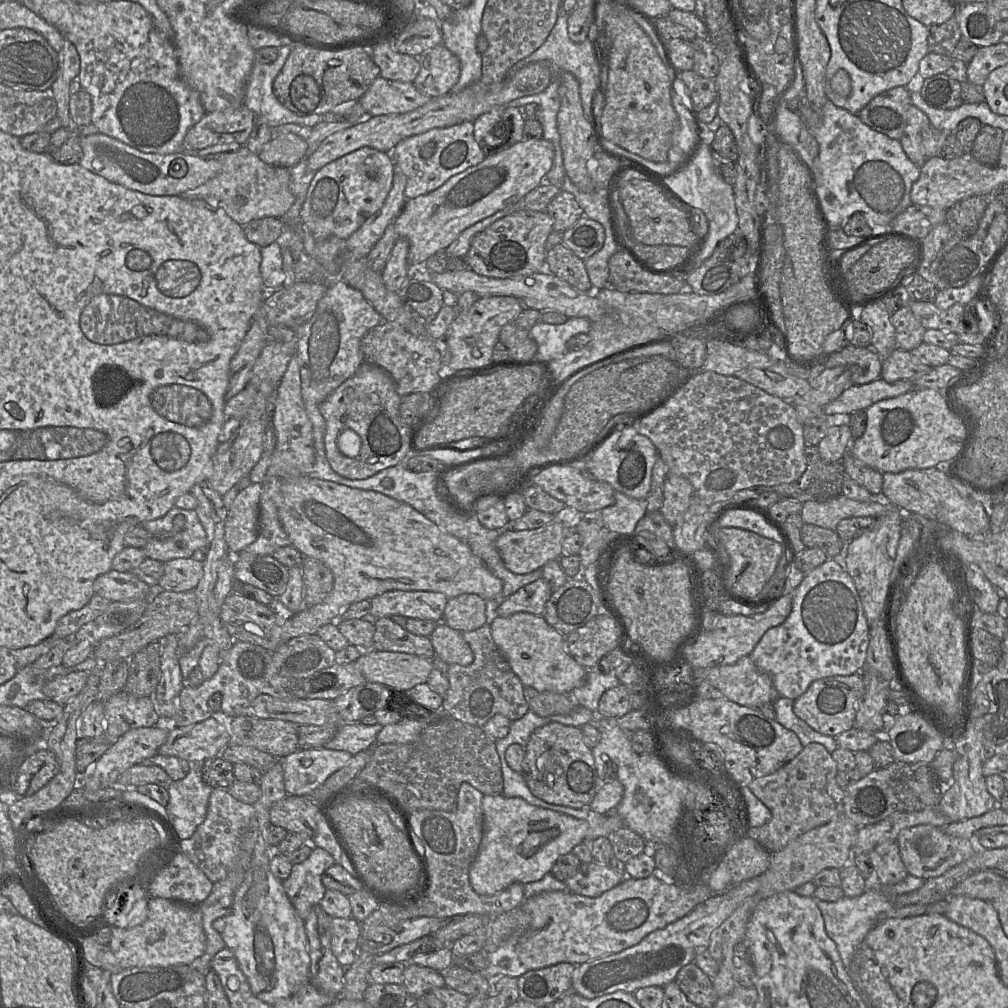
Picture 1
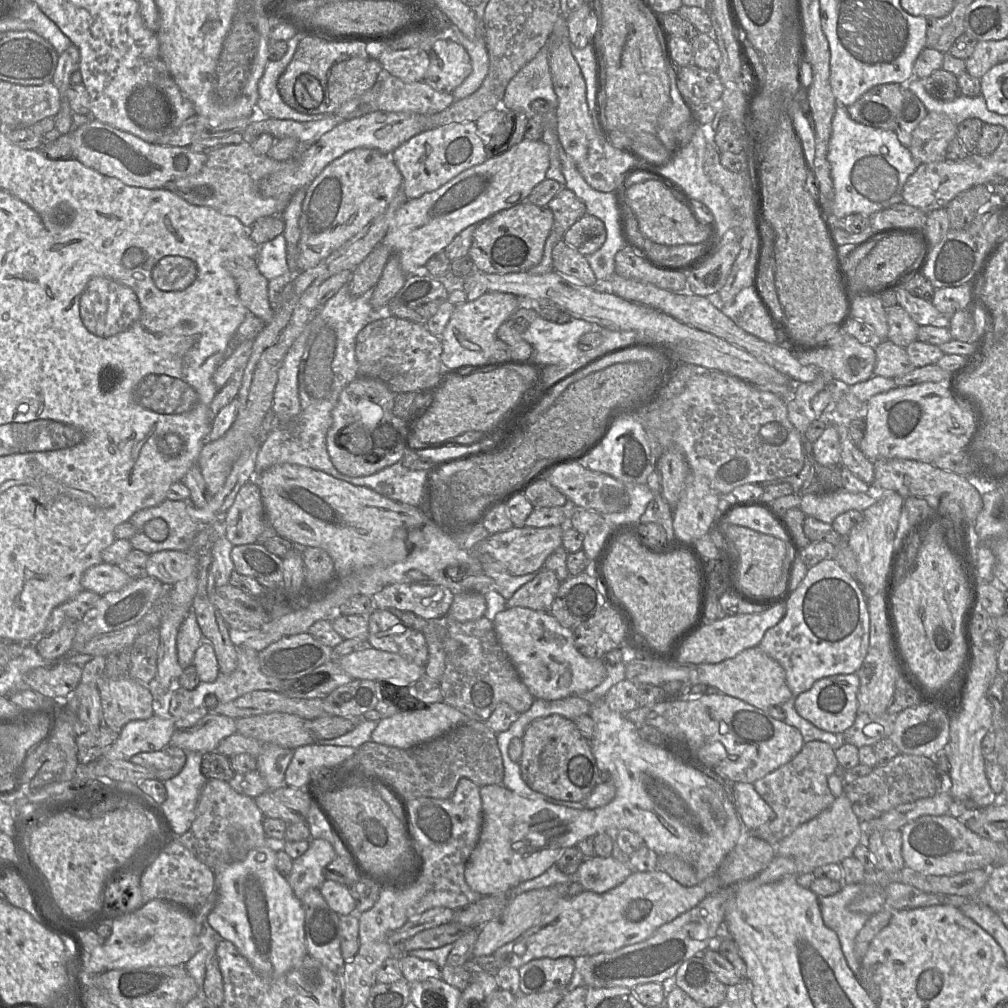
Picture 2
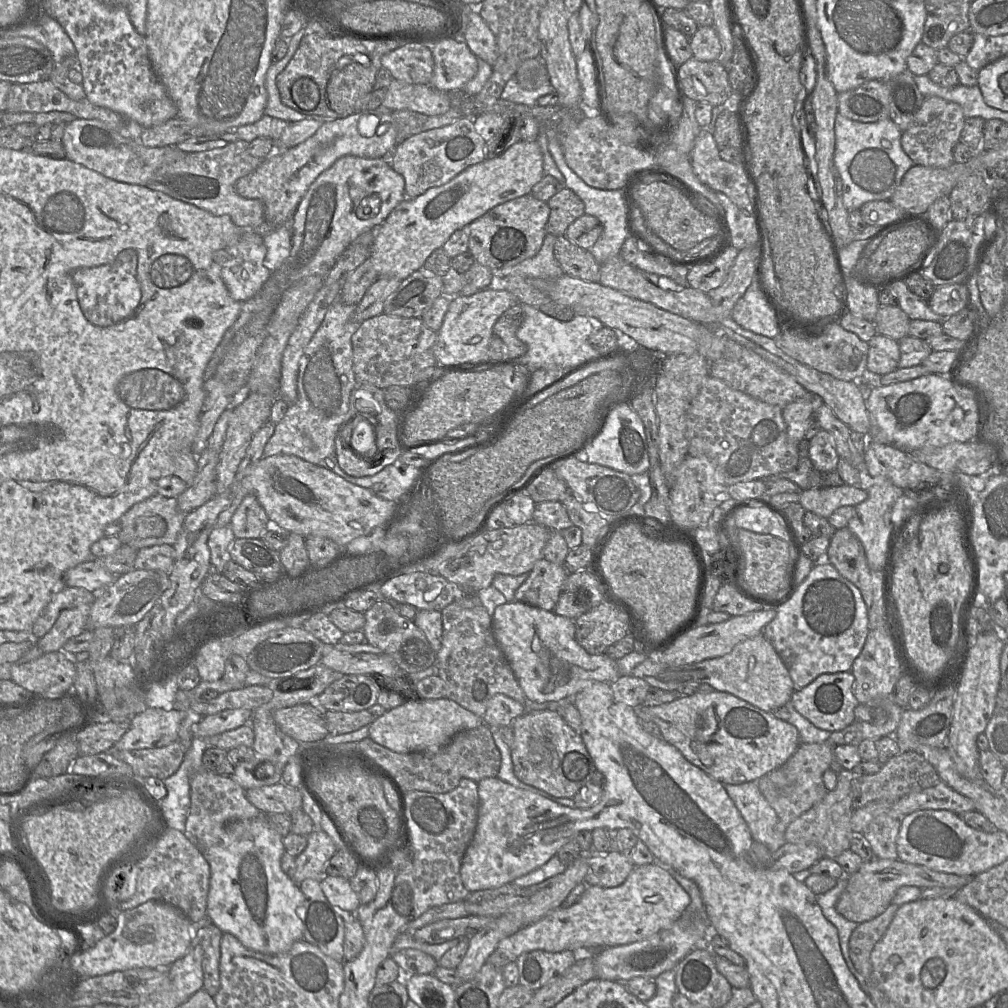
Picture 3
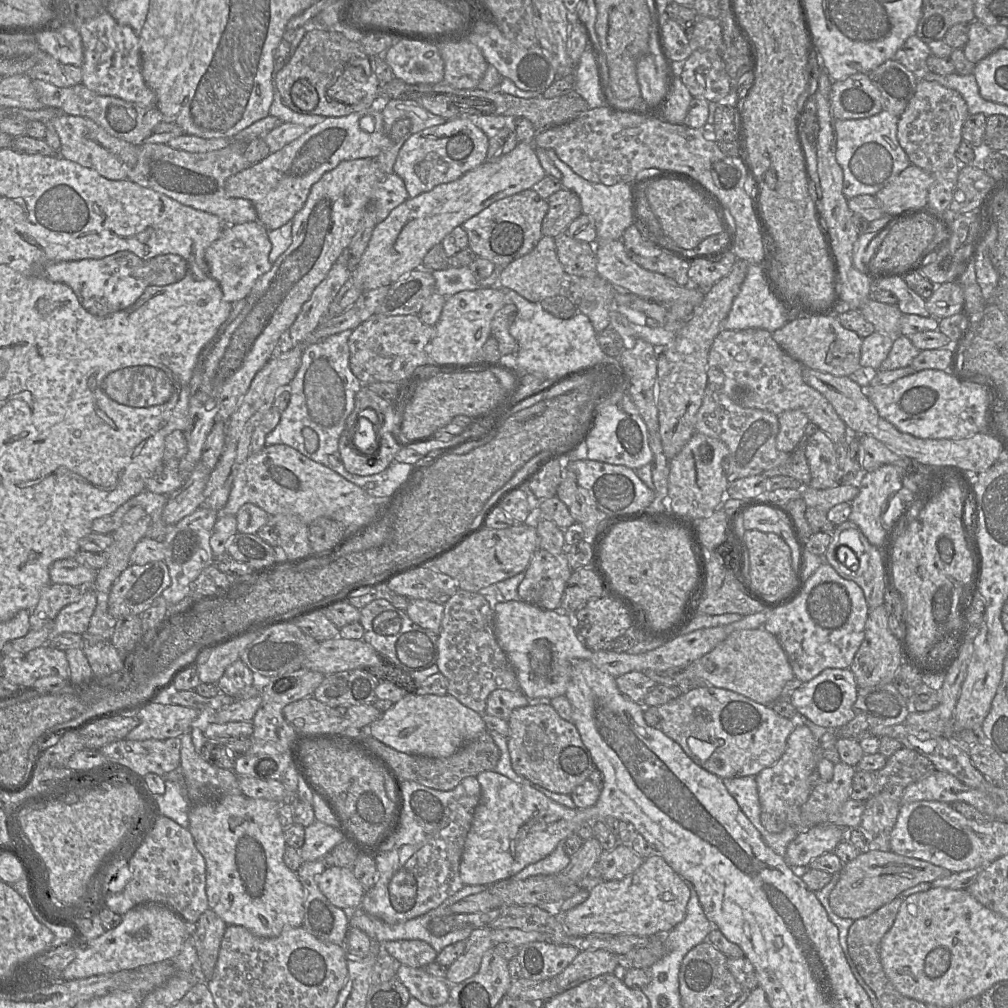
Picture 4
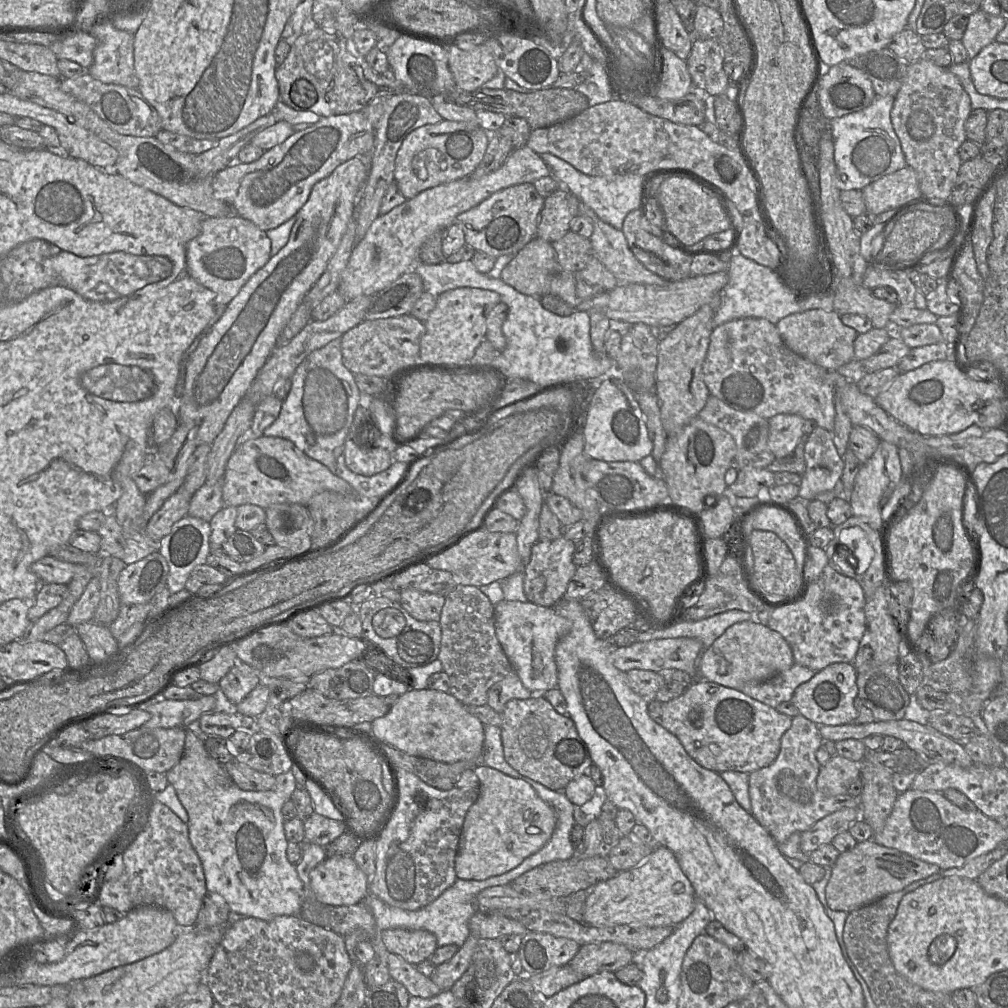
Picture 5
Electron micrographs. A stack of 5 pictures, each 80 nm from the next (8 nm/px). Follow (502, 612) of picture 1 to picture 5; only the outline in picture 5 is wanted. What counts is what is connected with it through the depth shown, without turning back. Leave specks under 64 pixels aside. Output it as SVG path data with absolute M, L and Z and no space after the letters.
M563 535L554 540L538 540L531 549L530 559L523 565L523 590L529 602L553 607L565 595L576 566L572 561L574 542Z

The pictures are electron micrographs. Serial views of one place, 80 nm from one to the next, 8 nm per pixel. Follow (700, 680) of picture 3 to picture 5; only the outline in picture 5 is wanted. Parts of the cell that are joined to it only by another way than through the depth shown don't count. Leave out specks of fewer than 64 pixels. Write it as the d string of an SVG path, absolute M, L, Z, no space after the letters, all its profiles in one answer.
M743 621L730 626L705 650L699 660L697 680L707 680L742 691L747 683L759 683L788 670L794 664L792 650L784 637L758 621Z

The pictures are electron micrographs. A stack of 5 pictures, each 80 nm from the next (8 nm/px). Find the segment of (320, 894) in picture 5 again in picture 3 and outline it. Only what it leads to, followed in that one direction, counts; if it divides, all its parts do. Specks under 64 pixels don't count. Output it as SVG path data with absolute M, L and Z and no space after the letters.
M326 875L320 881L320 887L328 902L343 912L355 913L360 906L350 880L346 878Z

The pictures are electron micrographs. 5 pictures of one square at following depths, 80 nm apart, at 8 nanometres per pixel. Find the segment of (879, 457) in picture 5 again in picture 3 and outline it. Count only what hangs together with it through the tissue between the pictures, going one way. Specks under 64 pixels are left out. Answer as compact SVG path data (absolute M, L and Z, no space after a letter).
M884 477L873 478L874 485L867 490L867 499L855 506L855 515L849 521L847 527L861 542L868 566L874 571L880 571L882 581L894 538L891 522L892 508L897 499L904 495L904 490Z

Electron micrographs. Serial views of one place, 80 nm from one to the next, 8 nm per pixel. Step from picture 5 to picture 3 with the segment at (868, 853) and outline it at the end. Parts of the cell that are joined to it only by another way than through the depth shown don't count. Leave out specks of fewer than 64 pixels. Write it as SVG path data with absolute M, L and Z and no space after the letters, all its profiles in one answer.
M873 858L863 862L857 872L848 877L848 883L837 904L837 912L849 921L862 923L880 915L891 904L896 891L903 886L925 888L958 888L967 885L974 876L956 875L931 870L925 866L903 862L899 859L888 860Z

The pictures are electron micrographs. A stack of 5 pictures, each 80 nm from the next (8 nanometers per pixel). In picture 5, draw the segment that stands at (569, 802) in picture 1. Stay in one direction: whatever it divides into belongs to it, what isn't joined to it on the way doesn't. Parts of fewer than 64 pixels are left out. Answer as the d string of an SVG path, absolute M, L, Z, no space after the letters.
M543 696L509 700L501 713L501 740L506 762L518 773L553 791L563 791L567 784L586 774L592 759L586 743L579 736L568 715L559 714Z

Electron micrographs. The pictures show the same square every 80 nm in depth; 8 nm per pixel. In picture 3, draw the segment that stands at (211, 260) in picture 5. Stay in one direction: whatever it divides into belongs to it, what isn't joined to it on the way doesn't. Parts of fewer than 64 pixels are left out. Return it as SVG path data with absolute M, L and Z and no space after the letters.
M244 230L234 245L213 254L214 261L221 266L222 279L233 299L248 301L262 289L272 274L263 264L266 253L263 236L255 230Z

